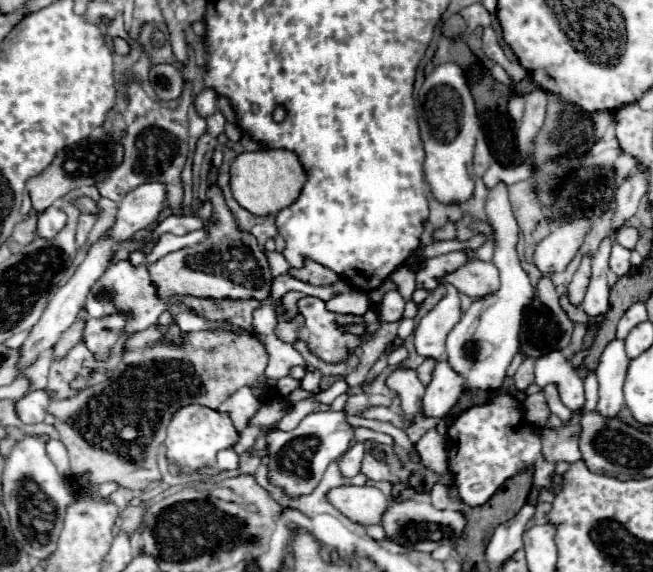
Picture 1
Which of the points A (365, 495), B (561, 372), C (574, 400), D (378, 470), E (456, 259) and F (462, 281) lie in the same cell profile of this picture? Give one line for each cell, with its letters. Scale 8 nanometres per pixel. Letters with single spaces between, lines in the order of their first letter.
A
B C
D
E
F

